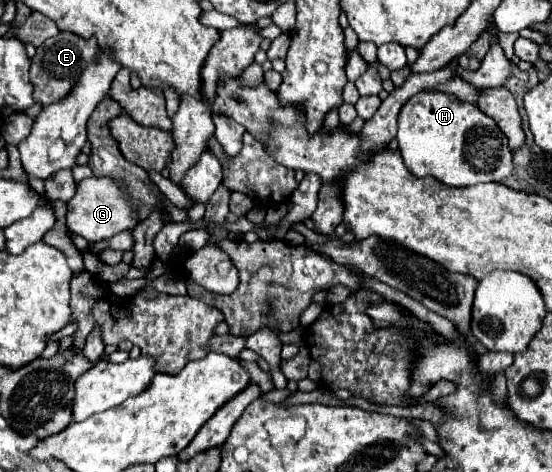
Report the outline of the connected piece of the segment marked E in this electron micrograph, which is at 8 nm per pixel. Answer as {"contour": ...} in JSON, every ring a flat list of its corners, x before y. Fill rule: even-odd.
{"contour":[[60,32,54,38,48,38,42,46,38,46,36,56,32,58,32,68,30,68,30,80,34,84,34,100,42,102,44,106,56,104,62,98,66,98,72,88,78,84,80,74,94,64,96,56,100,54,100,48,96,40,84,40,72,32]]}

